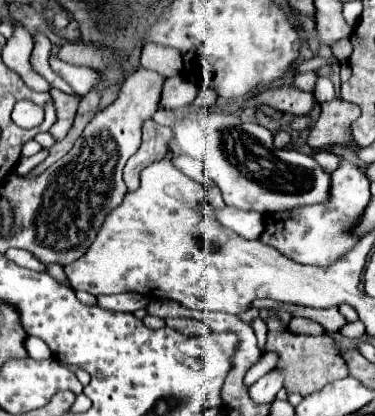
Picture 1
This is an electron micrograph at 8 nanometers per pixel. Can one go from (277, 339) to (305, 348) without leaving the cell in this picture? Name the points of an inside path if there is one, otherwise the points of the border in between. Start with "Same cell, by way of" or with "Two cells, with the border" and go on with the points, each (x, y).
Same cell, by way of (294, 353), (307, 350)

